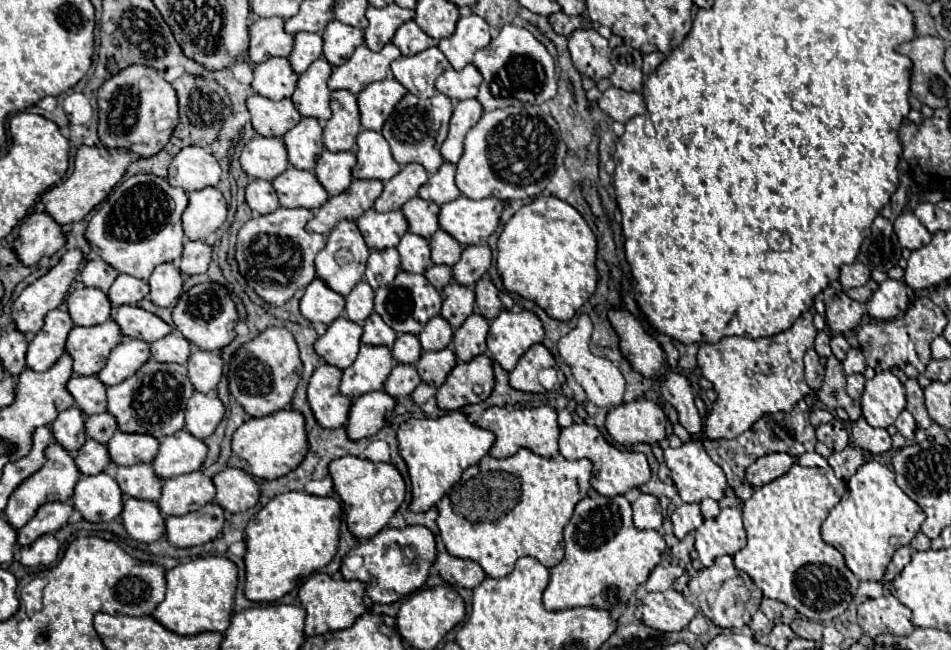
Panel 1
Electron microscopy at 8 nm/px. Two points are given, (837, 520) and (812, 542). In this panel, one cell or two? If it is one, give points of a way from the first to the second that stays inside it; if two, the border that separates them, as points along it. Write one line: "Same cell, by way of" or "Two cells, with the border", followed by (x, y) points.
Two cells, with the border (847, 482), (848, 488), (844, 496), (830, 511), (828, 518), (821, 526), (822, 539), (842, 553), (847, 565)

